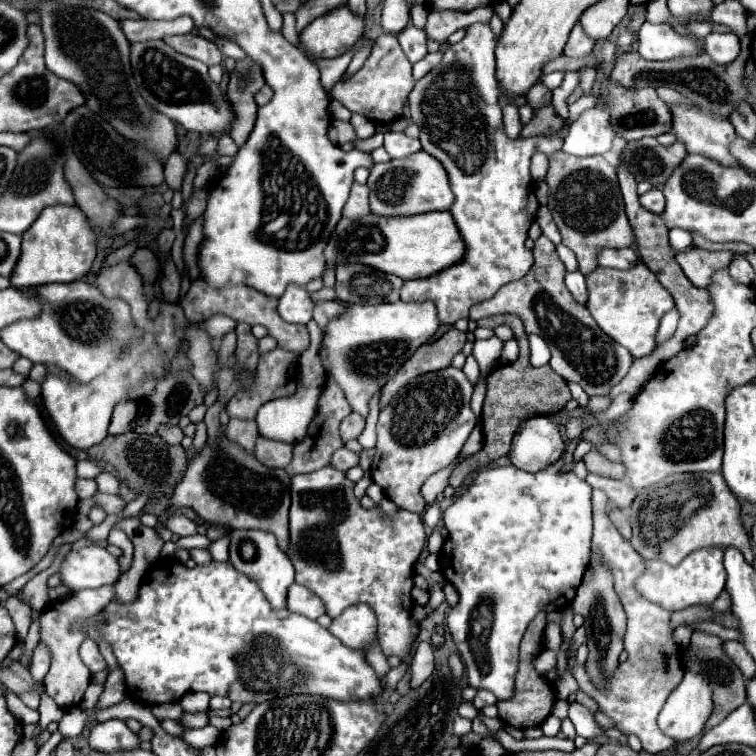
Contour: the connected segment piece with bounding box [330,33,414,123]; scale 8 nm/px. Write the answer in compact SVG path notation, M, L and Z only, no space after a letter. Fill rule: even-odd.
M382 33L376 43L372 45L372 53L362 65L360 71L356 71L350 79L338 81L330 95L332 99L340 101L344 107L348 107L352 113L360 113L370 121L390 121L396 119L402 111L402 105L412 91L414 77L412 77L412 63L404 55L398 37L392 33Z

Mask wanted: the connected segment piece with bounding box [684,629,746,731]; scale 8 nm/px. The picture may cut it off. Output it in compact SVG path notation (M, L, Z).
M696 629L692 633L692 647L698 651L698 659L696 661L688 661L684 655L684 669L686 671L696 671L696 673L704 673L704 677L708 677L712 689L714 689L714 713L710 715L710 719L704 725L704 731L710 731L712 727L716 727L716 723L720 723L728 713L732 713L736 707L740 707L742 703L746 703L746 679L740 673L740 669L724 655L724 651L720 649L722 639Z

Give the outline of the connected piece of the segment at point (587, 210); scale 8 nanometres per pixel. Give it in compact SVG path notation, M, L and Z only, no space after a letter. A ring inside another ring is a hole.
M562 151L552 153L548 161L548 209L554 217L554 223L558 225L562 243L572 249L578 259L578 271L588 277L594 269L598 269L598 253L602 249L624 249L634 245L634 231L624 211L616 167L612 167L600 155L580 159Z

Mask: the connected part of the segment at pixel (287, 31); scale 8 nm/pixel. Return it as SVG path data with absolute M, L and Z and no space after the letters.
M285 13L283 14L283 26L282 26L282 34L286 38L287 41L296 45L298 49L304 52L302 47L300 47L300 43L298 43L298 38L296 34L296 21L293 13Z

